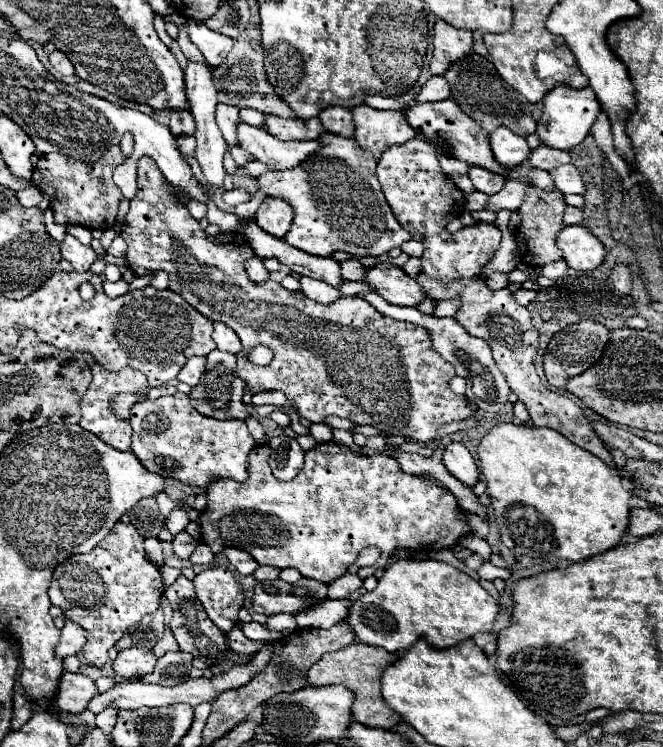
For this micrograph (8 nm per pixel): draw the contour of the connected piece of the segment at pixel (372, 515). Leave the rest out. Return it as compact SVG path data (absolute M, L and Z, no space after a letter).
M335 442L317 444L313 450L305 452L305 466L295 480L283 482L277 480L269 468L269 454L271 448L267 448L267 444L255 446L249 452L247 482L215 480L215 484L207 488L207 506L199 516L199 530L201 542L207 544L215 554L233 546L247 550L259 564L275 566L279 570L297 568L305 578L329 584L343 576L347 566L351 566L359 552L367 546L379 548L383 570L389 554L397 548L407 548L413 552L451 548L457 544L459 536L469 532L467 524L455 510L457 500L449 490L437 486L433 480L405 474L391 456L359 456L347 446Z

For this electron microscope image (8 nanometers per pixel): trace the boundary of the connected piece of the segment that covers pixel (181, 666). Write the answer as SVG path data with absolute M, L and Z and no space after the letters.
M169 652L163 658L159 658L155 672L139 678L147 684L161 684L161 686L175 686L187 678L187 672L191 670L191 654L185 652Z

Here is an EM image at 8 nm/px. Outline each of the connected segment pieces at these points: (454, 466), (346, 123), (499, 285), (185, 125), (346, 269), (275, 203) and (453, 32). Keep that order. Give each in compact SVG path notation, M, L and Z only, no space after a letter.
M451 442L449 446L445 446L445 450L443 450L443 464L447 466L447 470L457 480L467 484L469 488L473 488L475 482L479 480L479 468L477 468L471 452L459 442Z
M343 106L323 108L323 112L319 112L319 120L327 132L333 132L345 138L351 138L355 132L349 108L343 108Z
M491 274L489 278L487 278L487 288L491 288L491 290L503 290L503 288L507 288L507 274Z
M173 110L171 114L169 128L172 134L179 136L179 134L193 134L195 122L189 110Z
M349 258L349 260L343 260L339 264L341 264L341 276L345 280L361 280L363 266L361 266L361 262L357 258Z
M265 198L257 212L259 226L269 232L271 236L283 238L291 226L293 220L293 208L291 204L279 200L279 198Z
M437 20L433 28L433 58L429 70L433 74L443 74L453 60L471 52L471 44L473 38L469 30L459 30L443 20Z

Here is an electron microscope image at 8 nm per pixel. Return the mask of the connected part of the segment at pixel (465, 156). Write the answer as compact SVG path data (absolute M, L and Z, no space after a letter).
M453 100L431 102L431 104L413 102L403 110L403 116L411 124L411 128L415 128L427 142L431 142L435 146L443 146L451 156L455 156L467 164L477 164L481 168L487 168L487 170L497 172L501 176L507 176L507 168L499 166L495 162L495 158L491 156L489 134L483 132L479 128L479 124L475 124L475 120L471 120L465 112L461 112L461 108Z

